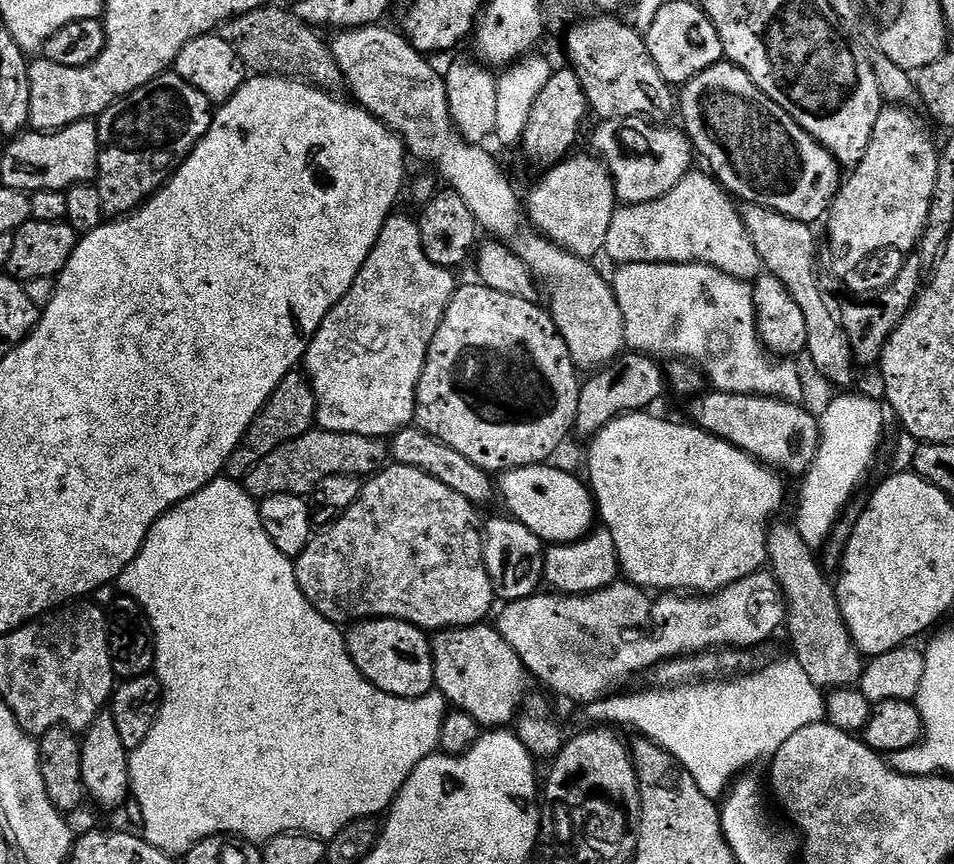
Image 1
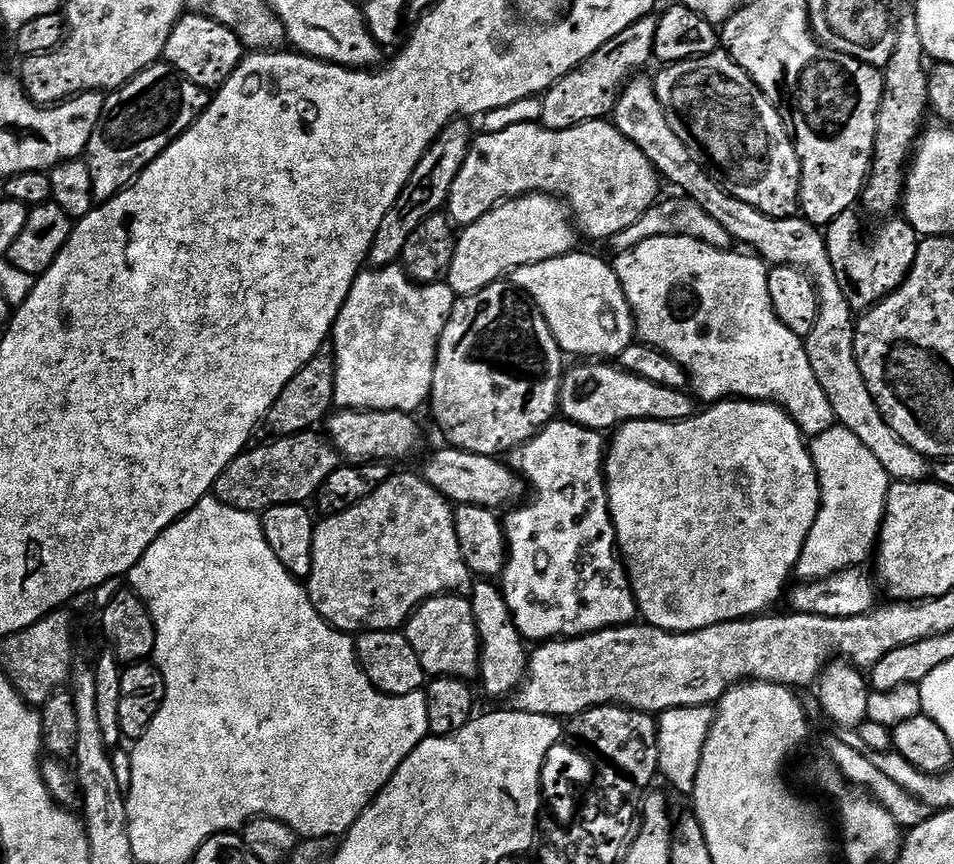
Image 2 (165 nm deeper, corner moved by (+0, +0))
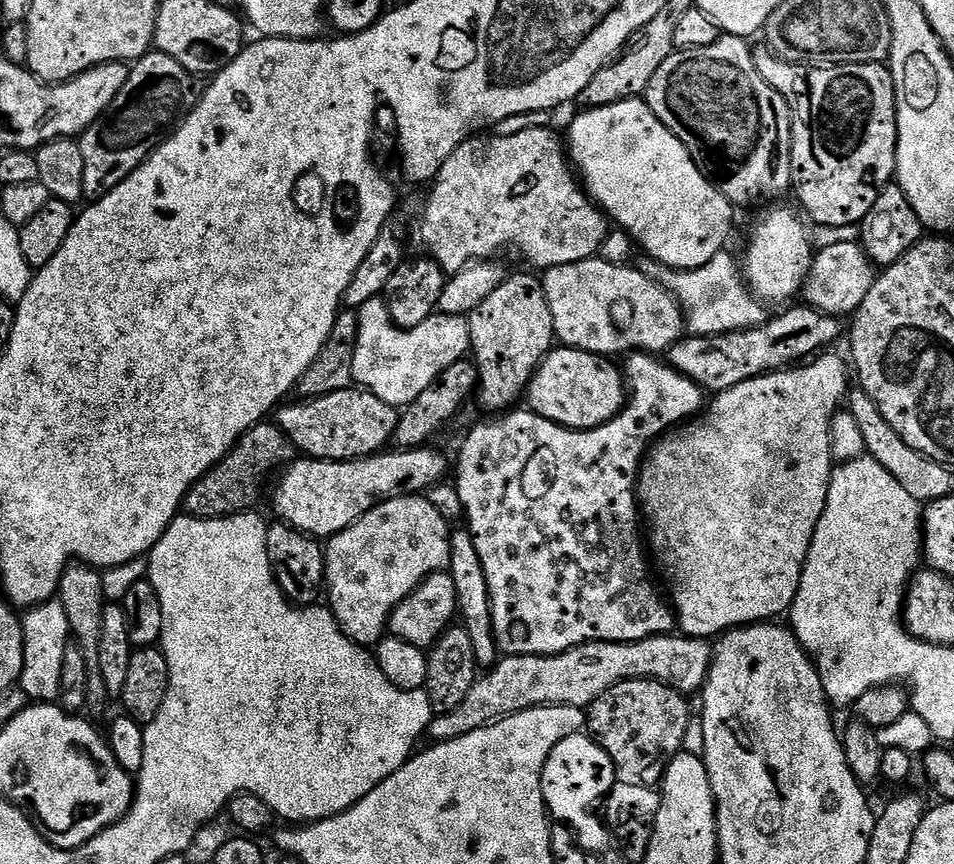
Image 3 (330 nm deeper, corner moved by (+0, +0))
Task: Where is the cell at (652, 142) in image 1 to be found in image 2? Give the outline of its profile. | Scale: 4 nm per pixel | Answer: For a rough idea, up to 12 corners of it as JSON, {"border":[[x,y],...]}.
{"border":[[607,119],[473,139],[453,225],[515,196],[563,197],[611,241],[662,177]]}

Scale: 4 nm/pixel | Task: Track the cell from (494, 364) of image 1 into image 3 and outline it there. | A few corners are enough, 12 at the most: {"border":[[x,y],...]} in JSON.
{"border":[[537,277],[467,321],[480,404],[511,409],[554,347]]}

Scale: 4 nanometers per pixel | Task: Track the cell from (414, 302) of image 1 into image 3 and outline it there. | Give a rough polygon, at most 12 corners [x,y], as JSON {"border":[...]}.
{"border":[[358,310],[352,378],[407,408],[470,352],[468,321]]}

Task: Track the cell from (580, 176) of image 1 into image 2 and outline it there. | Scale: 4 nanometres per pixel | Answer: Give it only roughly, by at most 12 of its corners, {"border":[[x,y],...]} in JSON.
{"border":[[515,196],[457,235],[457,297],[577,251],[563,199]]}

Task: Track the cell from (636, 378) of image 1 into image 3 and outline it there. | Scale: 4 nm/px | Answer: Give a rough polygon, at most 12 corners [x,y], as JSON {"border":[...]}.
{"border":[[788,308],[758,328],[685,335],[667,363],[705,393],[807,361],[841,321]]}

